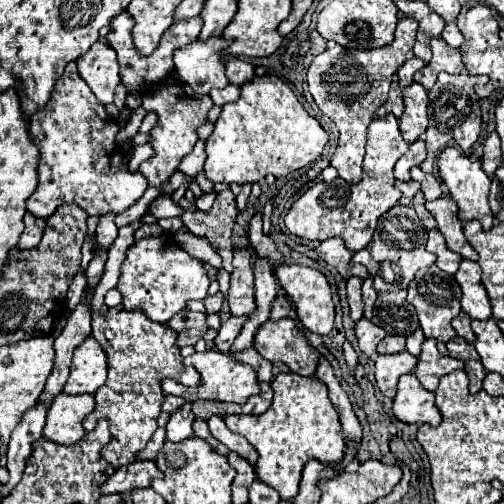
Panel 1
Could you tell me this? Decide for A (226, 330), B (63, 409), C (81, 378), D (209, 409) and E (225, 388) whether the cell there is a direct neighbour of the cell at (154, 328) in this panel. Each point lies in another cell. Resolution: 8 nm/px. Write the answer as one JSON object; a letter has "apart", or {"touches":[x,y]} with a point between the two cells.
{"A":"apart","B":{"touches":[89,414]},"C":{"touches":[106,361]},"D":"apart","E":{"touches":[161,383]}}

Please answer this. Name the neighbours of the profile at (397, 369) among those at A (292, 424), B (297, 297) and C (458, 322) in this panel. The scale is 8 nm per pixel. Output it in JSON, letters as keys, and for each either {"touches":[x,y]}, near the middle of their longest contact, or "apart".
{"A":"apart","B":"apart","C":"apart"}

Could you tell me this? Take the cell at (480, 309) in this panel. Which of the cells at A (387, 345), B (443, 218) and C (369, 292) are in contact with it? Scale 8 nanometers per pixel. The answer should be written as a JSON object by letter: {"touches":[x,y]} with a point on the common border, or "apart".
{"A":"apart","B":{"touches":[469,259]},"C":"apart"}

